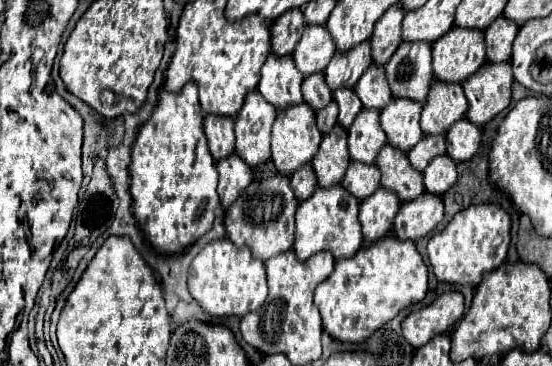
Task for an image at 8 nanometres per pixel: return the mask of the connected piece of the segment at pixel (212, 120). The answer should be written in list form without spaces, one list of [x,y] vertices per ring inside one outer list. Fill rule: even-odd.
[[[205,116],[203,130],[209,142],[209,152],[215,162],[231,156],[235,152],[235,132],[233,132],[235,120],[223,118],[223,116]]]

